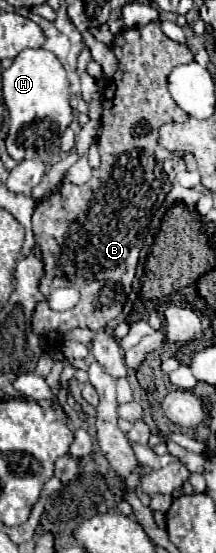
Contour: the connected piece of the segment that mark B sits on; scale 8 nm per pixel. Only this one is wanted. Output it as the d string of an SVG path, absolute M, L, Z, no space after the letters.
M157 22L117 34L113 52L119 68L103 90L103 134L97 140L101 166L83 186L61 184L59 200L55 200L55 194L43 198L33 214L35 248L39 248L39 258L45 264L39 284L41 292L49 296L55 288L71 286L81 294L79 304L65 312L53 312L47 302L35 306L31 326L45 352L59 348L59 342L49 336L85 326L99 332L99 328L105 328L109 320L121 314L151 222L151 208L157 202L159 190L167 194L175 180L171 152L159 146L157 134L163 124L185 122L189 118L173 102L167 90L167 76L175 66L191 62L193 54L187 46L169 40Z

